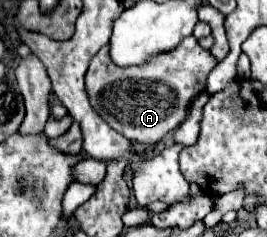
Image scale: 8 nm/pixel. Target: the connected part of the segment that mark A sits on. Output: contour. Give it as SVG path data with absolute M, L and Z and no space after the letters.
M194 36L184 38L180 42L178 48L164 52L164 54L156 54L150 56L144 64L138 66L116 66L110 60L110 46L100 48L100 52L90 60L90 68L86 72L86 90L90 96L90 102L94 106L94 110L122 136L126 136L128 140L136 142L136 144L144 144L144 146L154 146L158 140L162 140L168 132L172 132L182 118L186 118L186 110L190 100L198 94L204 92L206 88L206 78L210 74L210 70L216 66L216 60L212 58L212 54L208 50L204 50L198 40Z

